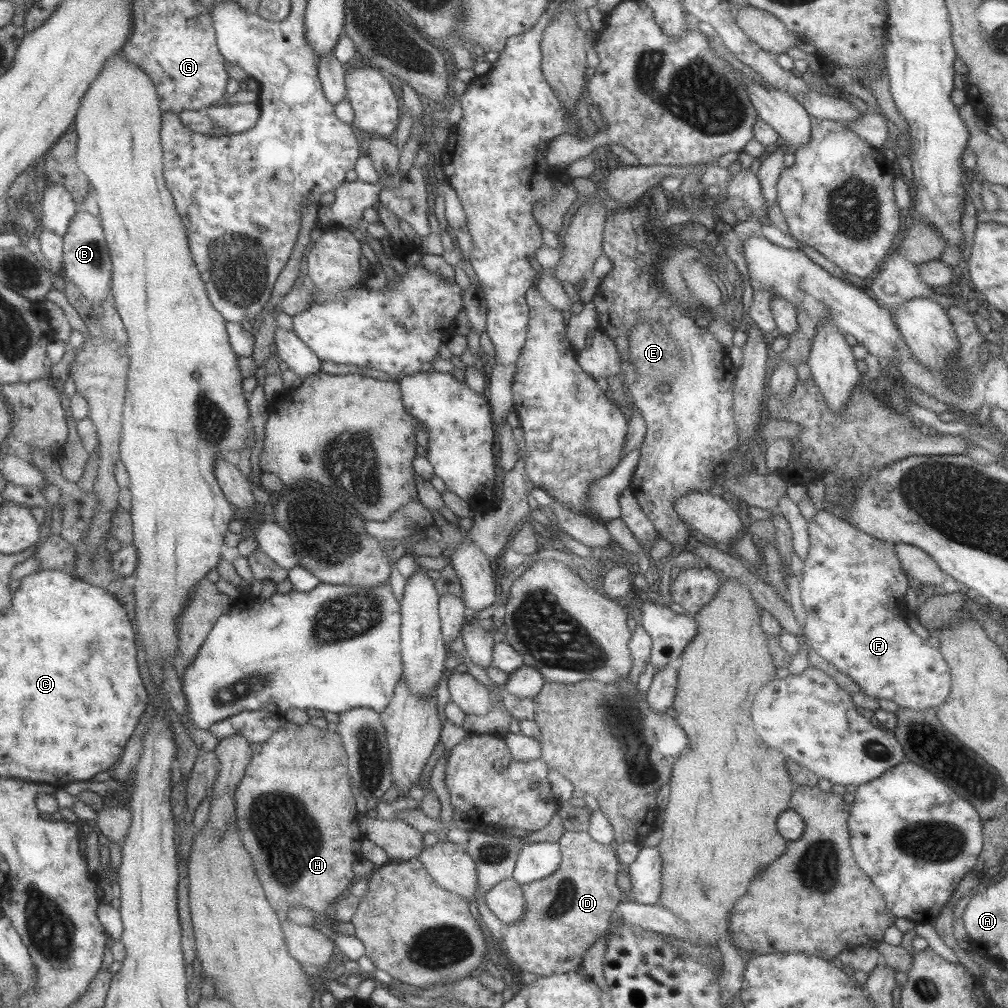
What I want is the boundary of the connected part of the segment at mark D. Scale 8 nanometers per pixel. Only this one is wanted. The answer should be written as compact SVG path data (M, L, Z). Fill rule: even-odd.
M564 831L557 844L561 854L557 870L544 879L520 885L525 899L525 912L521 914L521 918L507 924L506 934L502 937L501 947L510 959L509 963L517 965L523 973L533 973L537 977L561 974L581 966L585 950L599 936L606 937L611 930L609 917L621 896L616 882L621 864L617 861L613 846L599 844L589 837L587 831Z

